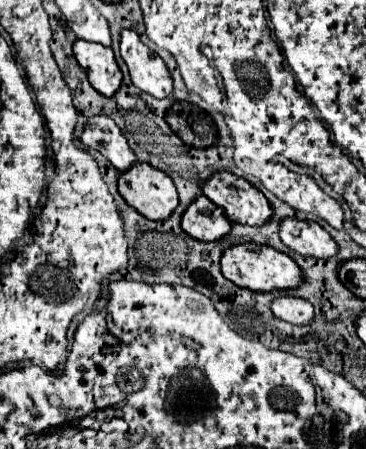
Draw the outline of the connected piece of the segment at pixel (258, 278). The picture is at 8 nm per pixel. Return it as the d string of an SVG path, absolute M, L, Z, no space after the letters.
M242 243L242 245L228 247L220 257L220 267L222 267L222 273L234 285L246 287L252 291L288 289L298 285L298 281L302 281L302 273L298 273L298 267L286 253L280 253L268 245L258 245L258 243Z

